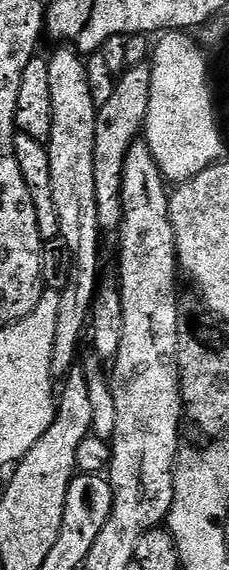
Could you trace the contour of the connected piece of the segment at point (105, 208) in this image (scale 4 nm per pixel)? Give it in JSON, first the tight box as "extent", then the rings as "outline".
{"extent":[94,64,151,234],"outline":[[[151,64],[127,68],[118,77],[113,95],[106,105],[96,110],[94,127],[94,195],[98,203],[98,223],[105,234],[115,234],[122,219],[122,167],[126,167],[126,151],[141,136],[144,116],[149,113]]]}

